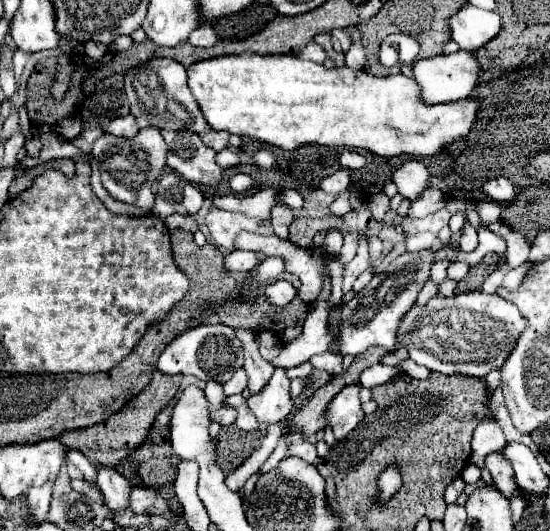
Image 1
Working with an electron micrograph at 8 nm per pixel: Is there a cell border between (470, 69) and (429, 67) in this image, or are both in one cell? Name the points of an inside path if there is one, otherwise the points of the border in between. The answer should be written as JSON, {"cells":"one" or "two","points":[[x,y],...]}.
{"cells":"one","points":[[450,65]]}

